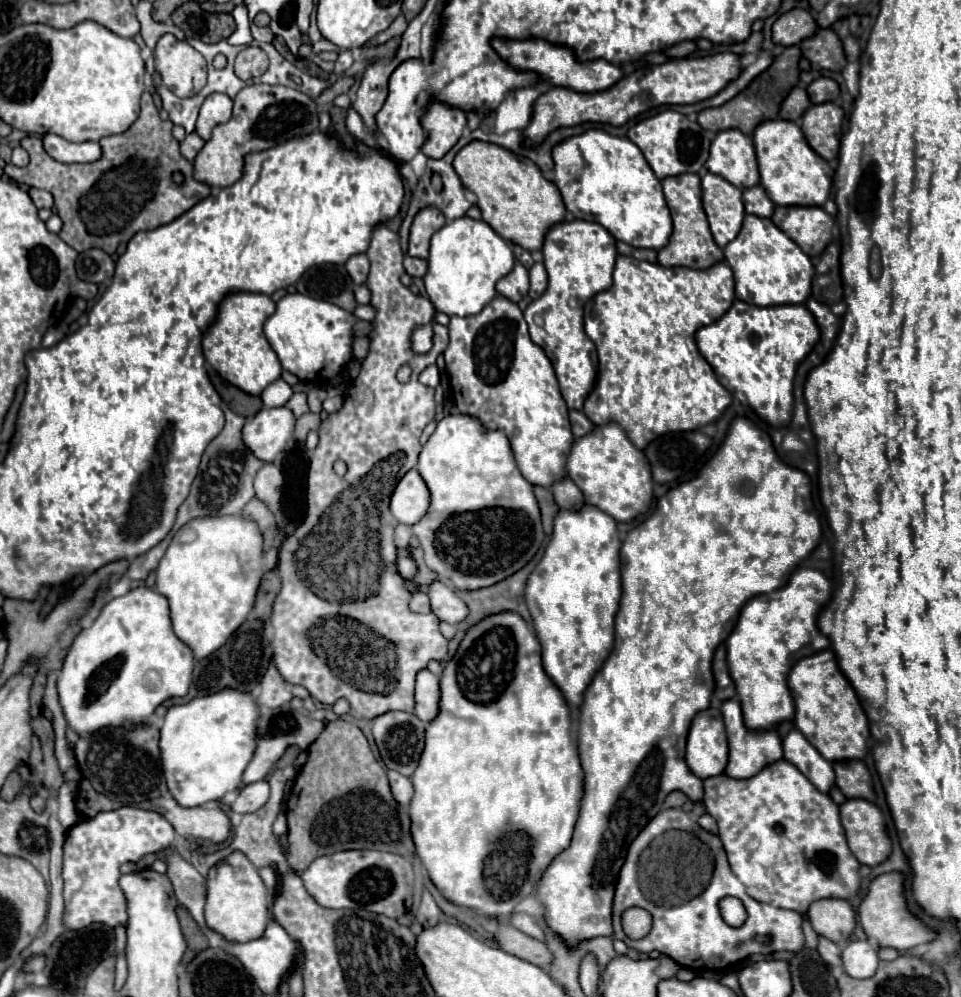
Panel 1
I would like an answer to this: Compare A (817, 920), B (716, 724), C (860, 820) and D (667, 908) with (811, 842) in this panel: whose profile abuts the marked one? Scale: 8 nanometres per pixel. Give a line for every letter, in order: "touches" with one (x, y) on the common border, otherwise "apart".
A: touches (827, 898)
B: touches (713, 776)
C: touches (846, 837)
D: touches (745, 886)

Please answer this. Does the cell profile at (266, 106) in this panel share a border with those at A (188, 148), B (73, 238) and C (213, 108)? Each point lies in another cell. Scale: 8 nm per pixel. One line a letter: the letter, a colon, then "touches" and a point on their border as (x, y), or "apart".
A: touches (198, 151)
B: touches (197, 179)
C: touches (222, 123)

